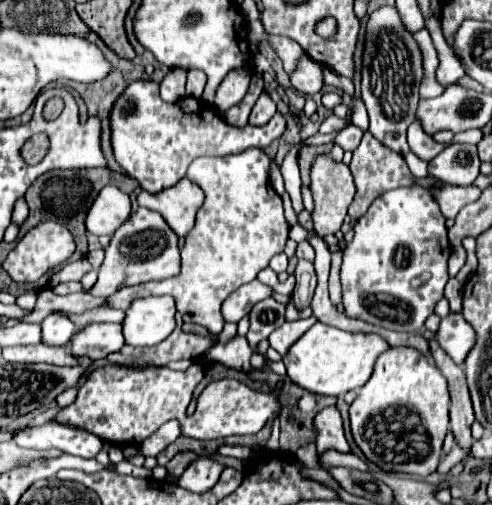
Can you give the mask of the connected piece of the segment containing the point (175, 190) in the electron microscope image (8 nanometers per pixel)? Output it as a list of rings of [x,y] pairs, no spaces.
[[[181,179],[177,185],[165,189],[163,193],[151,195],[147,191],[141,191],[137,195],[137,203],[161,213],[173,233],[183,239],[195,225],[197,207],[203,203],[203,191],[189,179]]]

